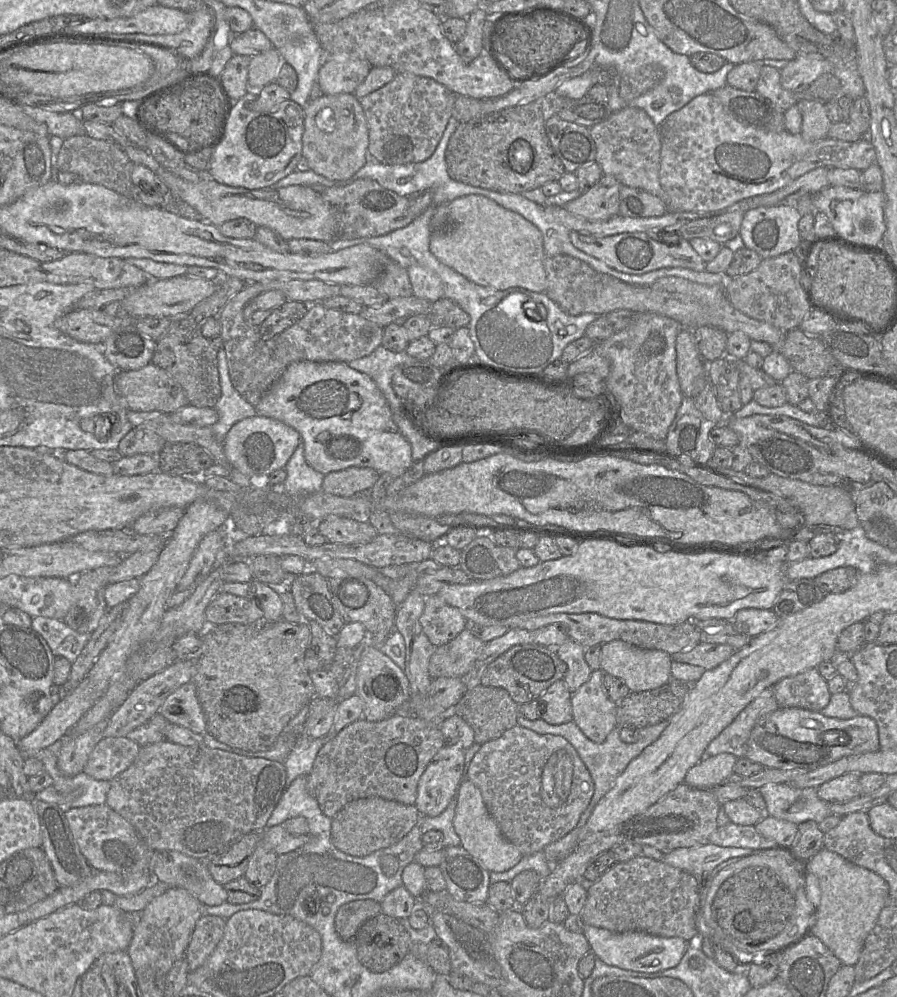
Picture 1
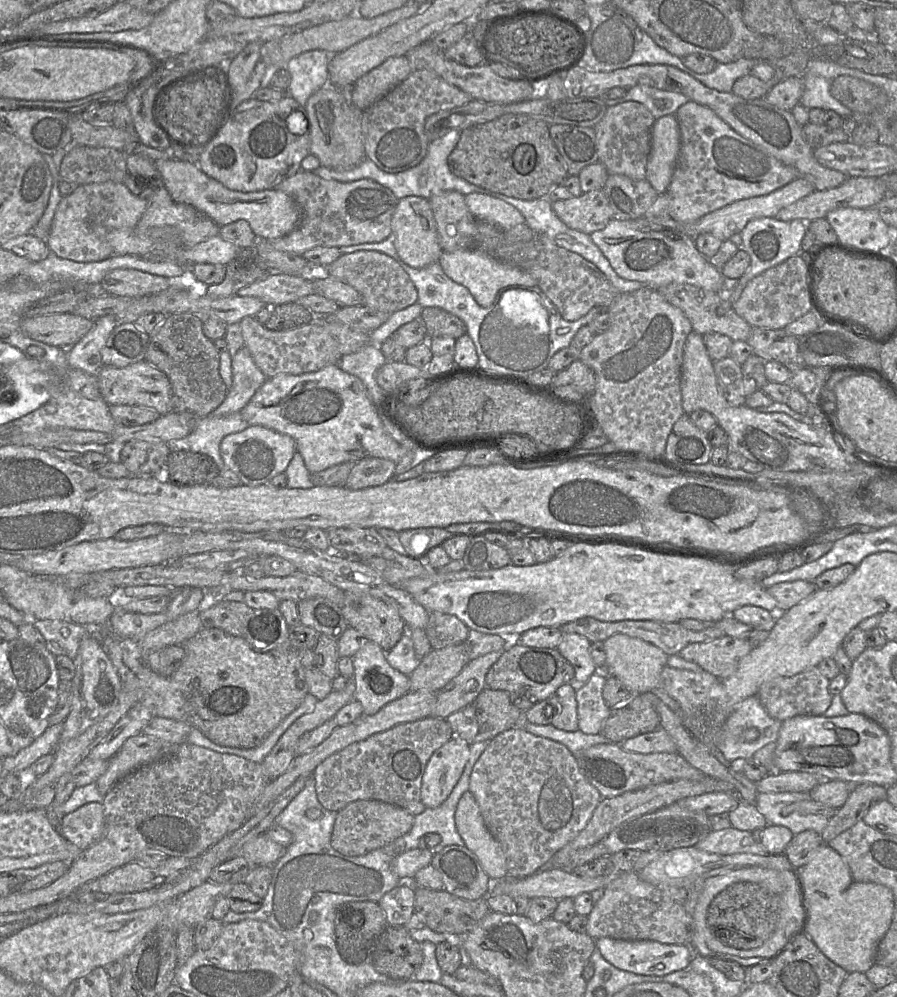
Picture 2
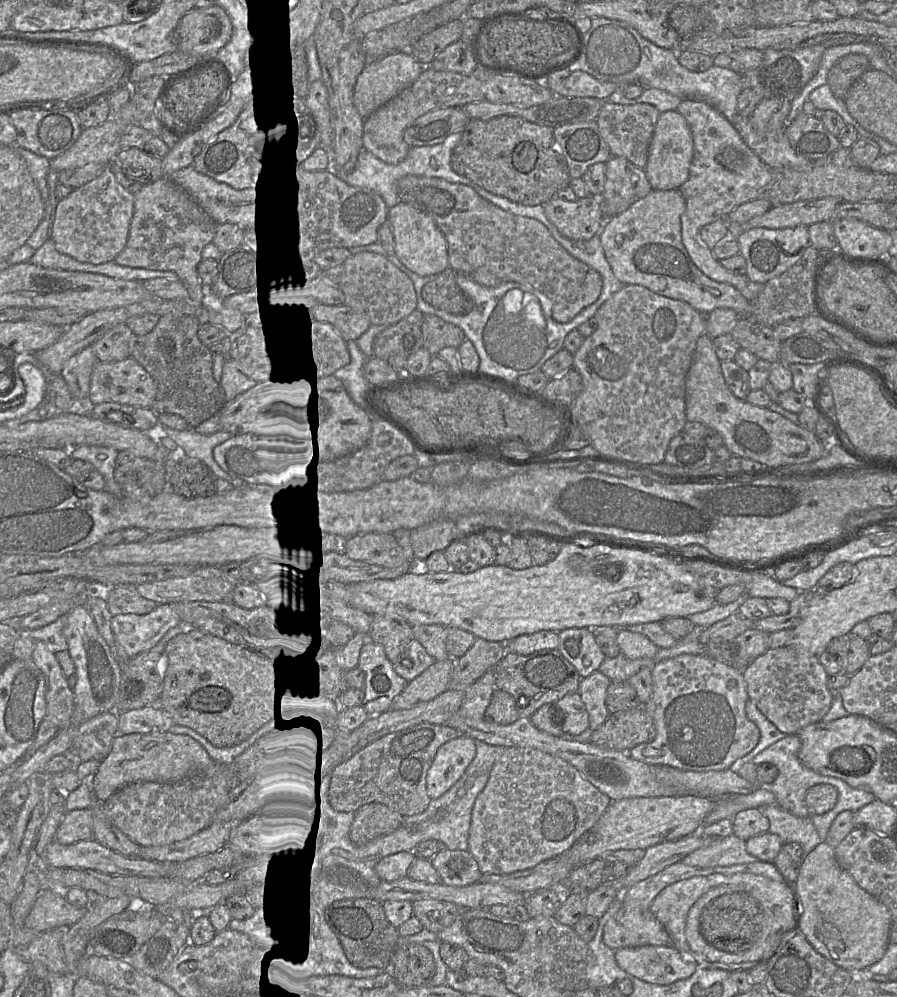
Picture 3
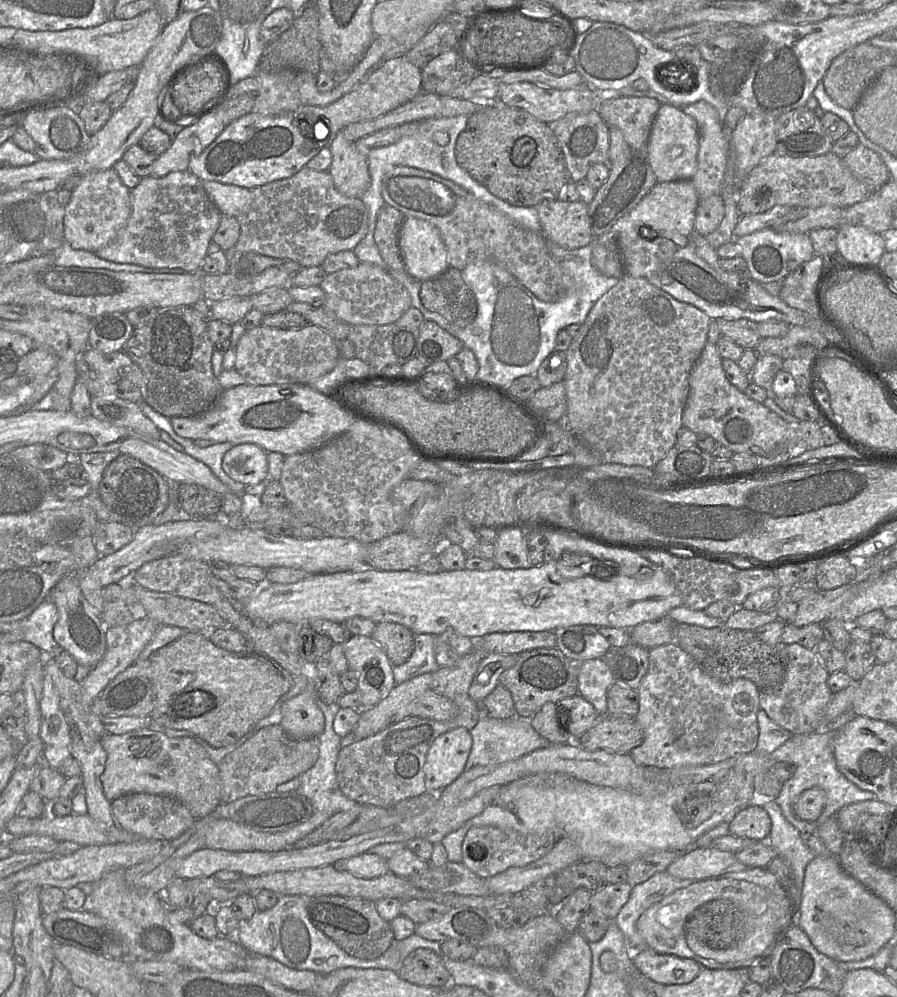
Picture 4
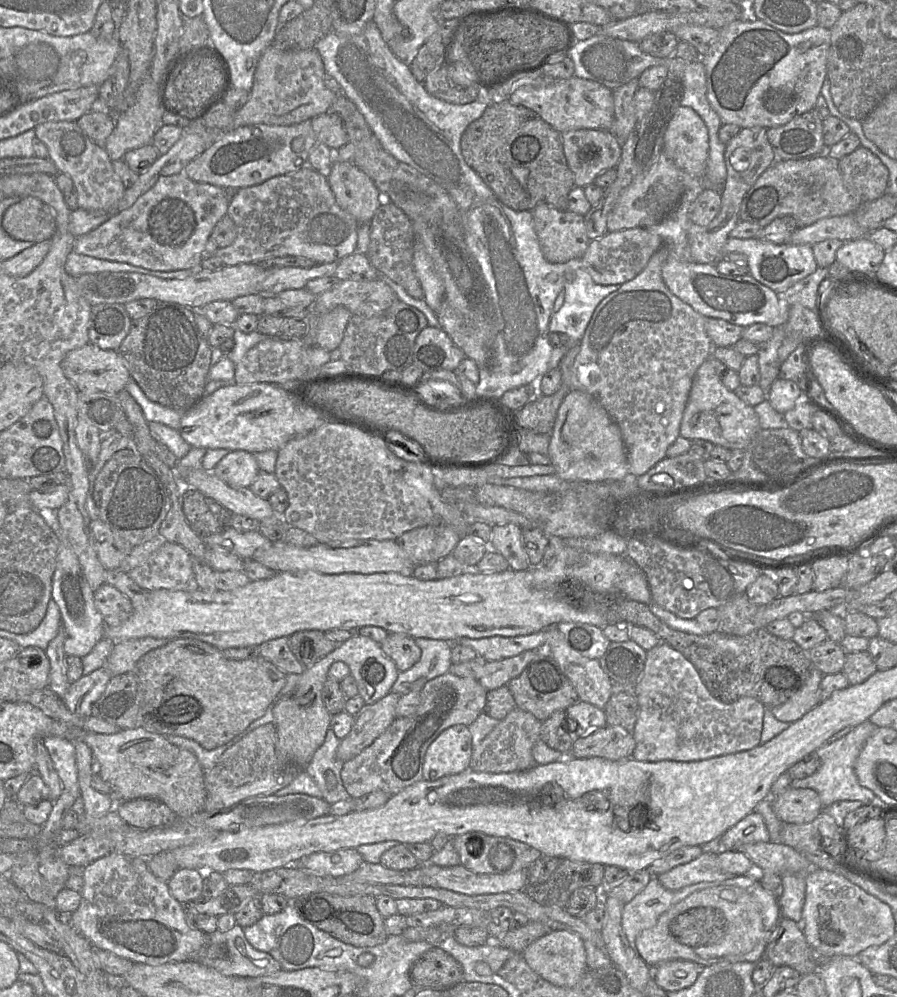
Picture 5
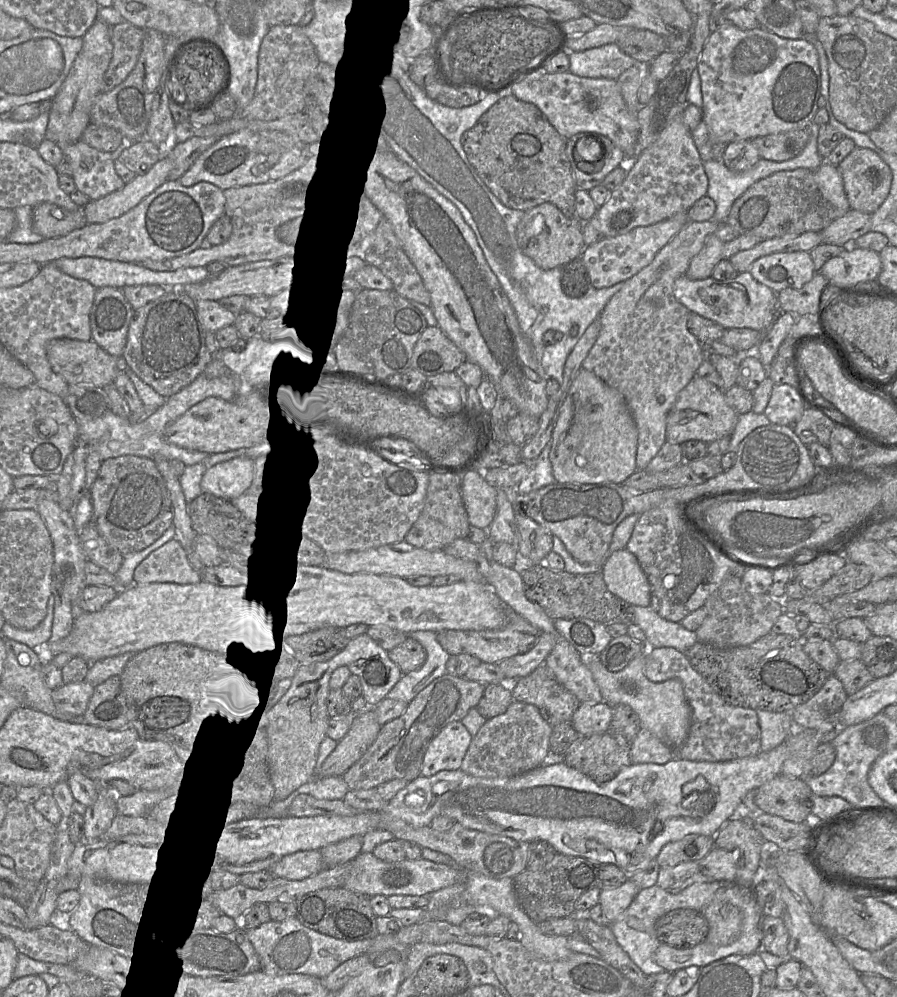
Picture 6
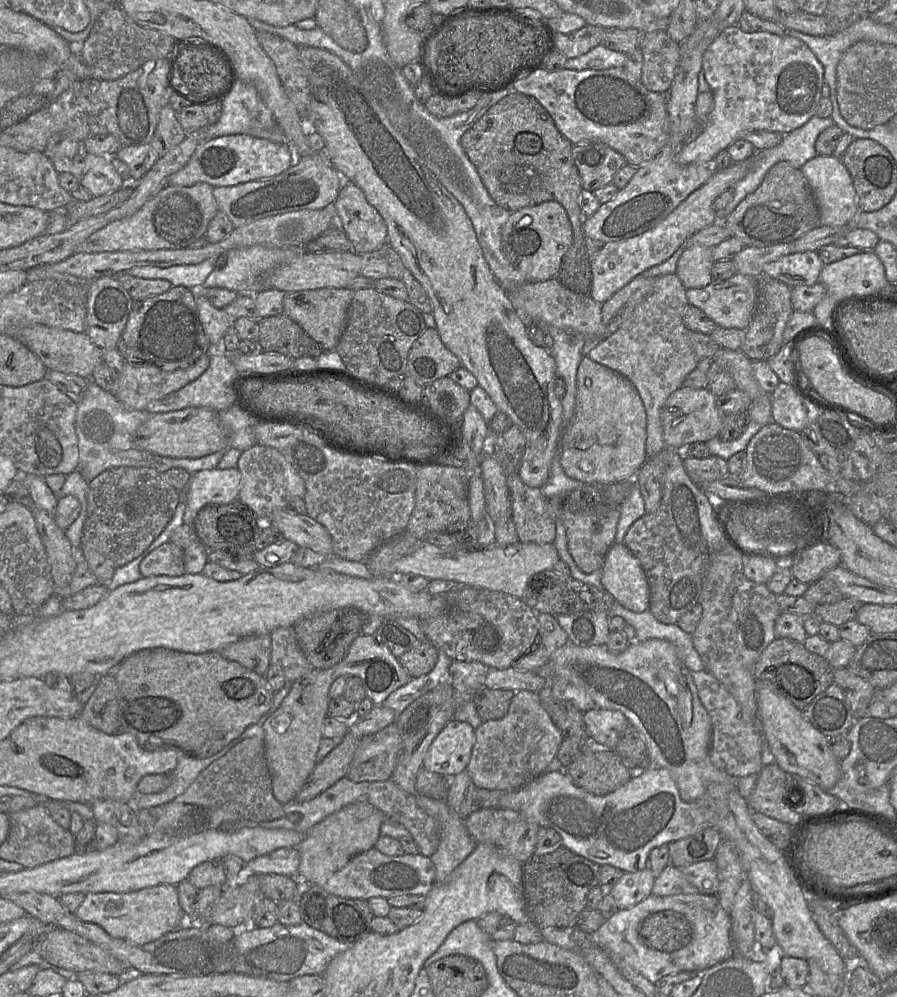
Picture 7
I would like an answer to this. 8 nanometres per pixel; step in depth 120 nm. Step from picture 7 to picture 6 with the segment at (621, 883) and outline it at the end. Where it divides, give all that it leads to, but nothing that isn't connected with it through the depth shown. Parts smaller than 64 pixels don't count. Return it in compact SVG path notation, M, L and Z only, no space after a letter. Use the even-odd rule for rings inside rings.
M629 878L619 887L602 888L599 903L607 918L608 925L616 921L628 908L640 888Z

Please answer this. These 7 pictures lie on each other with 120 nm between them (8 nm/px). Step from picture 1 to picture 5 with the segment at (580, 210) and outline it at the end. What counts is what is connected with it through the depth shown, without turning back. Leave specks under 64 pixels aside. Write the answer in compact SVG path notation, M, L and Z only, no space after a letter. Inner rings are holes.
M546 204L537 205L532 215L540 249L548 262L582 258L590 242L584 216Z

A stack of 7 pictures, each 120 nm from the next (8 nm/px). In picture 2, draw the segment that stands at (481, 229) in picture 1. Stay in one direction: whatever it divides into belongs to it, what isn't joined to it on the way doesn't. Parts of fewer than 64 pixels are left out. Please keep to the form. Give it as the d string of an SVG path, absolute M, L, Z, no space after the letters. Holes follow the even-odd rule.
M470 193L464 196L468 209L480 221L502 229L525 223L523 215L501 199L481 193ZM480 250L443 251L438 263L444 273L456 283L466 287L482 307L490 307L501 289L537 285L537 281L529 273L516 266L497 260Z

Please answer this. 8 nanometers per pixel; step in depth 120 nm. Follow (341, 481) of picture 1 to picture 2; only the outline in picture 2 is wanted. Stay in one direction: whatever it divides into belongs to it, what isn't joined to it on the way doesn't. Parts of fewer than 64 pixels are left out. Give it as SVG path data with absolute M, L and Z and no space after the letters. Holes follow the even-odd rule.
M368 457L361 459L351 470L345 487L359 490L382 485L394 478L395 467L395 462L384 458Z

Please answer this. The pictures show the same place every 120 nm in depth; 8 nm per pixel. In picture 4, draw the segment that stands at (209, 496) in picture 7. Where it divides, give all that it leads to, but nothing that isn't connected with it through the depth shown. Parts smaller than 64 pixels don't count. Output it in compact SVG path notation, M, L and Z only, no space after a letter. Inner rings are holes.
M252 443L234 445L222 459L222 469L227 476L245 486L267 482L267 452Z

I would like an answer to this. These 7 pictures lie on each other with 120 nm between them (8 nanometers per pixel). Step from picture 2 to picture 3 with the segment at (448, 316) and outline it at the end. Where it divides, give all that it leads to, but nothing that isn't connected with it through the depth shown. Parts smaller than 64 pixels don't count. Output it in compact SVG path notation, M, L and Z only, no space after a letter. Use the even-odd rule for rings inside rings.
M424 315L421 330L423 347L432 356L436 356L441 349L446 347L458 349L466 339L462 329L435 315Z

